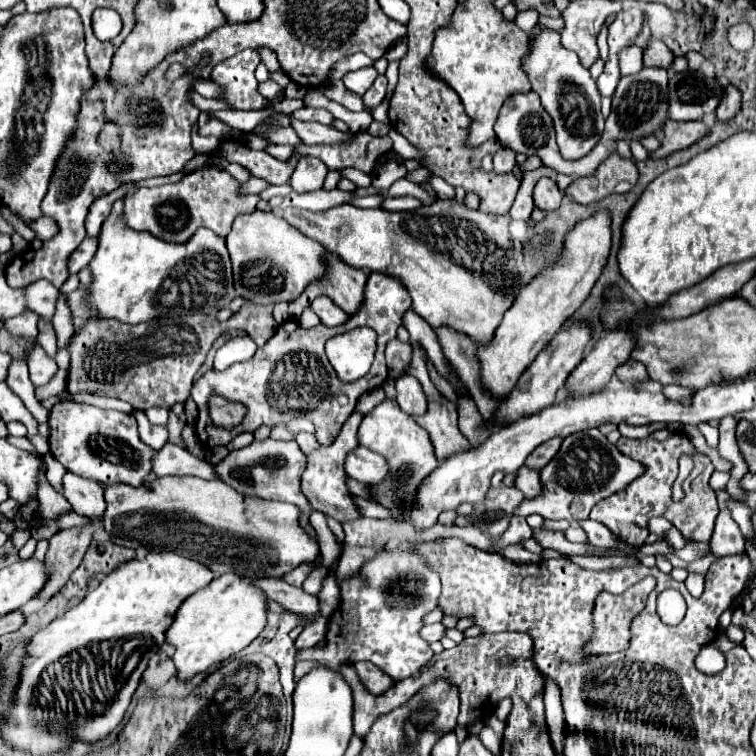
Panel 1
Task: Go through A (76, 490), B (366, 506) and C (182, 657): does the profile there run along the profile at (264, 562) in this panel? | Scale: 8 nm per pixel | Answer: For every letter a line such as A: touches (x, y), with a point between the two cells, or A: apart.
A: touches (105, 502)
B: apart
C: touches (236, 574)

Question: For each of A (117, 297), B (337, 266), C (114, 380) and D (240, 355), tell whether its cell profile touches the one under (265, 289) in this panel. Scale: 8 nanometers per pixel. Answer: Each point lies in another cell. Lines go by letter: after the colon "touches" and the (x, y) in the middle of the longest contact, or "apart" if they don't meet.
A: touches (231, 265)
B: touches (314, 279)
C: touches (259, 303)
D: apart

